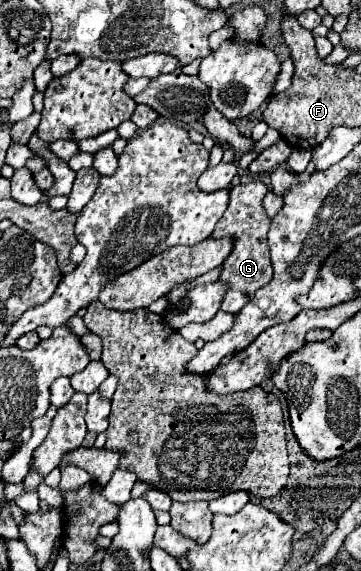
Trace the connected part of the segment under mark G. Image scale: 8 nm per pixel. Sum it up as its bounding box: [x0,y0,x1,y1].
[213,180,273,314]

